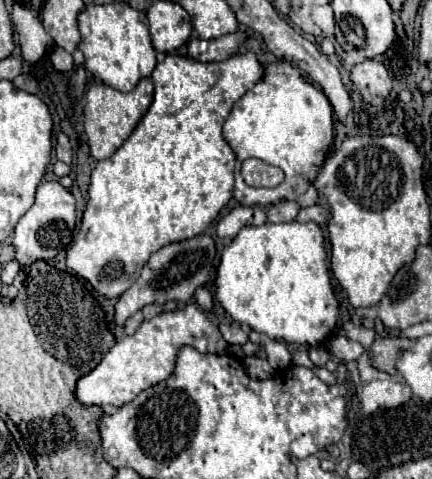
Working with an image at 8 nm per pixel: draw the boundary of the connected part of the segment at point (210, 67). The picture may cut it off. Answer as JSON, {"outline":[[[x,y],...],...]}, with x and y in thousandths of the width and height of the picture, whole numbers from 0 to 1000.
{"outline":[[[588,109],[546,113],[514,129],[458,129],[440,117],[389,113],[352,150],[356,209],[319,255],[301,288],[245,334],[222,338],[204,392],[204,434],[190,451],[190,476],[176,509],[157,522],[153,551],[194,576],[222,610],[273,622],[306,589],[310,572],[375,514],[449,497],[505,451],[537,413],[546,322],[519,292],[514,259],[537,221],[611,159],[611,138]]]}

